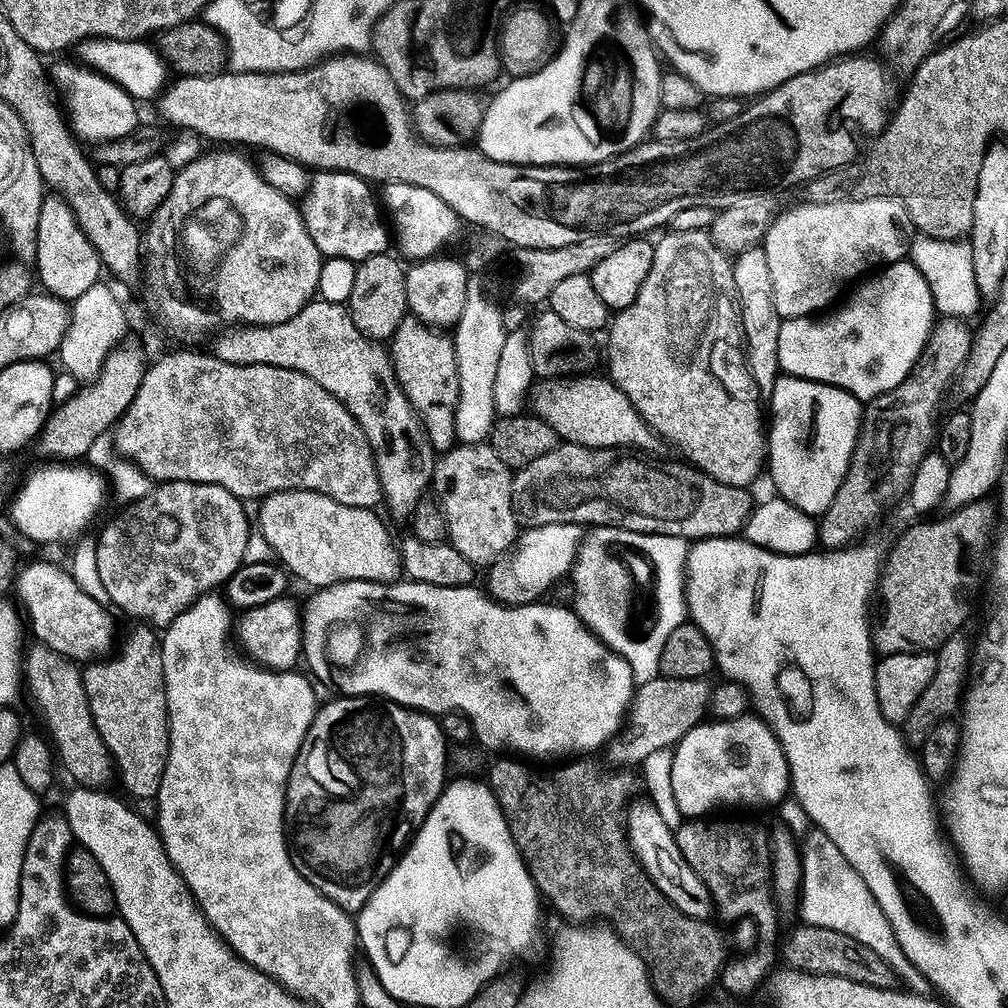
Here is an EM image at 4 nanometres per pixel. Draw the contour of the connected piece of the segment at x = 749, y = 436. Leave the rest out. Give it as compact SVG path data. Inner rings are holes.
M698 229L668 230L664 234L665 236L660 241L658 239L655 241L654 266L650 266L650 274L646 274L646 282L642 282L642 290L638 290L638 298L634 298L634 302L630 306L619 309L607 325L609 352L606 372L610 379L622 390L622 394L626 394L626 398L630 398L634 410L638 410L638 414L648 423L652 431L660 437L661 441L668 443L669 440L685 456L681 457L691 467L699 469L710 478L714 478L719 484L725 484L731 488L748 488L755 482L760 468L762 472L762 467L766 462L766 434L762 428L760 430L762 398L738 400L734 396L734 392L730 392L730 388L720 380L720 376L714 372L714 366L712 366L712 354L718 352L718 356L720 356L720 346L724 348L724 362L736 360L734 358L736 356L734 350L738 350L736 346L744 346L744 337L740 331L740 310L736 303L733 261L713 242L707 231Z

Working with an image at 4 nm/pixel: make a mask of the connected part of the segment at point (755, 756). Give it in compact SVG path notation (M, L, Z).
M745 714L743 716L736 716L733 720L721 720L719 718L713 719L709 722L701 722L693 726L689 732L685 734L681 740L674 746L672 752L672 769L670 770L670 786L674 786L674 802L678 804L678 810L680 811L681 817L684 818L704 818L712 812L715 808L736 808L741 804L744 808L768 808L779 805L781 801L789 795L790 792L790 777L788 774L788 759L786 754L782 750L782 746L778 742L778 738L772 729L764 723L763 720L757 718L752 714Z

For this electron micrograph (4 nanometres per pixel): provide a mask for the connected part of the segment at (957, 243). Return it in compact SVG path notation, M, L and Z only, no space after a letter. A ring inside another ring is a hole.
M923 234L913 239L910 249L912 265L926 278L932 303L941 317L969 318L981 311L982 297L974 278L974 258L971 243L959 240L939 240Z

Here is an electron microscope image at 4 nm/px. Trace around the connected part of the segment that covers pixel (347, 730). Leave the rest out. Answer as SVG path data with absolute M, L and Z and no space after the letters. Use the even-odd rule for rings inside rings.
M341 696L336 700L328 700L317 707L314 718L310 722L310 730L306 730L306 738L298 750L296 760L288 775L288 785L284 791L284 838L288 842L288 853L293 866L310 882L310 886L317 888L322 895L330 898L340 909L349 914L359 913L374 890L388 877L389 871L395 866L398 857L403 853L410 837L416 829L424 823L428 811L435 806L440 793L446 787L444 767L446 766L449 745L444 745L444 732L440 729L441 721L426 712L417 712L414 708L404 708L401 704L394 704L383 698L370 696Z

